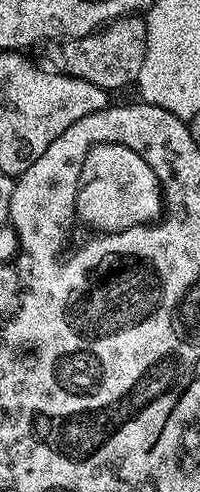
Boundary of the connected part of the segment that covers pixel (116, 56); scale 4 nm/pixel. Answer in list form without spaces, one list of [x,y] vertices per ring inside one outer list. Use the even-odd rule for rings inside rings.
[[[139,16],[117,18],[99,30],[82,38],[50,40],[44,43],[44,61],[52,69],[64,72],[79,80],[88,80],[104,90],[117,89],[136,83],[146,55],[146,24]]]

